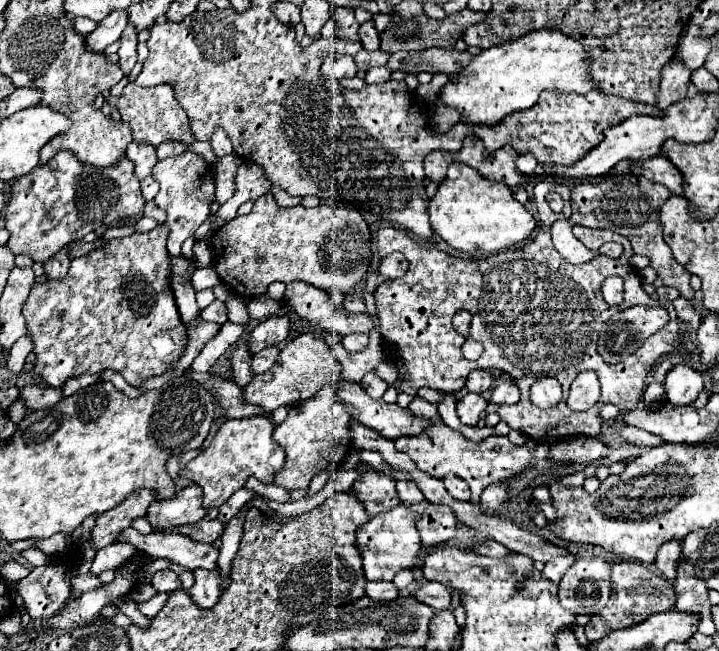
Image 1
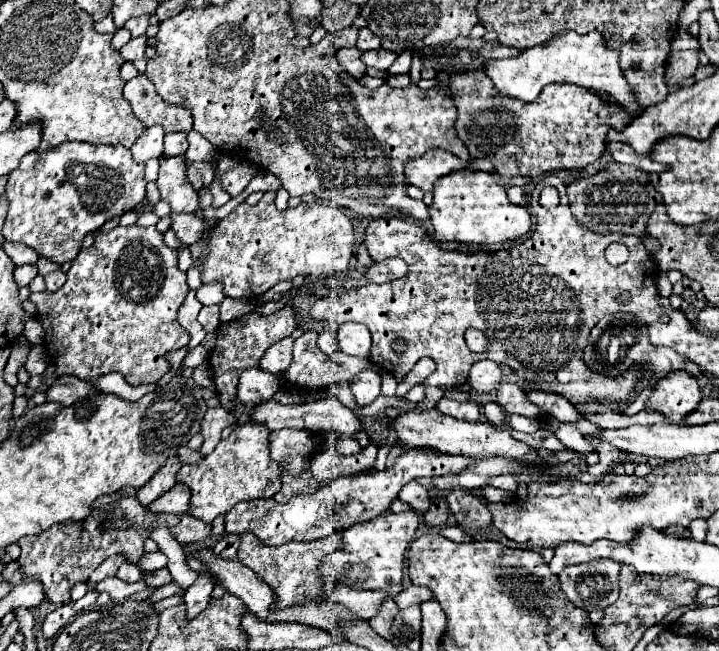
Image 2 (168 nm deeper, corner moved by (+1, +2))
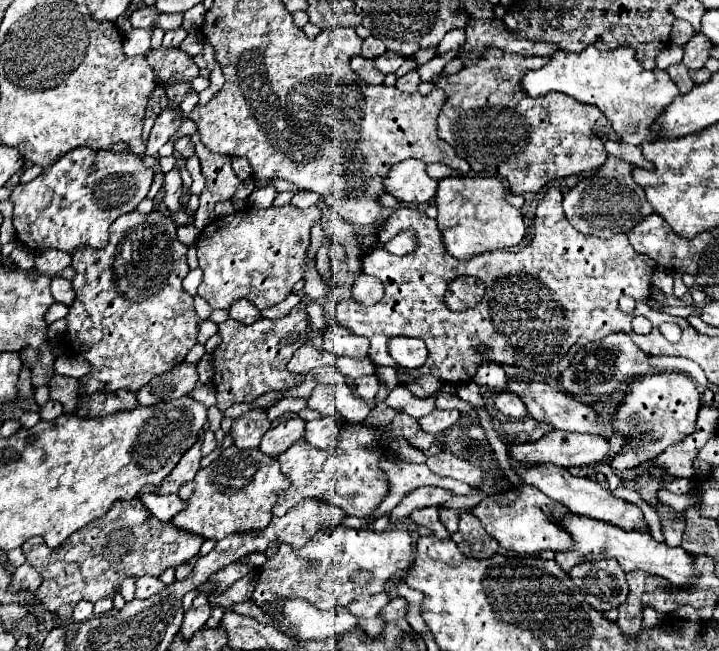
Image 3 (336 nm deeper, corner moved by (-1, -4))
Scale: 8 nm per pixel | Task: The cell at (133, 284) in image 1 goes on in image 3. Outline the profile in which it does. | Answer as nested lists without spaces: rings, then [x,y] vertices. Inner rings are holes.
[[[133,211],[131,215],[123,215],[123,219],[117,219],[113,225],[111,225],[111,231],[109,231],[109,243],[105,249],[91,249],[91,247],[79,247],[75,253],[73,253],[73,263],[71,267],[75,267],[77,271],[77,277],[73,279],[73,291],[75,291],[75,301],[69,305],[69,313],[65,317],[67,321],[67,327],[65,327],[65,333],[63,333],[63,343],[67,345],[69,351],[73,353],[79,353],[87,363],[89,363],[89,373],[83,375],[79,379],[79,393],[87,393],[91,395],[91,391],[119,391],[119,389],[127,389],[127,391],[137,391],[141,389],[143,385],[147,385],[153,377],[157,375],[163,375],[167,371],[171,371],[173,367],[181,365],[185,361],[185,355],[191,351],[191,347],[197,343],[197,313],[193,309],[193,297],[183,289],[181,285],[181,279],[187,275],[189,267],[187,267],[187,247],[183,243],[177,241],[177,227],[169,221],[169,215],[167,213],[159,213],[159,211],[151,211],[149,215],[141,215],[139,211]]]

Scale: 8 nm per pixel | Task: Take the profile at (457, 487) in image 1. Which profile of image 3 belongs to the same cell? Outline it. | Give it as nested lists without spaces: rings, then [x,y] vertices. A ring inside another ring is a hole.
[[[471,511],[461,513],[459,529],[457,529],[457,533],[451,535],[451,539],[457,543],[459,551],[467,557],[487,559],[487,557],[495,555],[497,547],[499,547],[499,543],[495,543],[495,539],[491,539],[491,535],[485,531],[485,527],[479,523],[479,519]]]

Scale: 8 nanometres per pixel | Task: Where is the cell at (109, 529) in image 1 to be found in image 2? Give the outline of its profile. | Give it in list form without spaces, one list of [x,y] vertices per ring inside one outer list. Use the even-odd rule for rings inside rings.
[[[171,457],[167,461],[167,465],[163,465],[147,483],[145,487],[137,489],[137,499],[141,505],[149,505],[151,501],[155,501],[161,493],[169,491],[173,485],[175,485],[175,475],[177,471],[181,469],[181,463],[179,463],[179,457]]]

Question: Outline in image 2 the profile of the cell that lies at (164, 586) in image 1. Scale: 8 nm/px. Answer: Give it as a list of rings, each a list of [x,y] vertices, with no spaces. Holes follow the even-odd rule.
[[[167,567],[165,569],[159,569],[159,571],[145,571],[143,573],[143,579],[145,579],[145,585],[149,589],[161,587],[161,585],[167,585],[167,583],[173,581],[173,577],[171,577],[171,573],[169,573]]]

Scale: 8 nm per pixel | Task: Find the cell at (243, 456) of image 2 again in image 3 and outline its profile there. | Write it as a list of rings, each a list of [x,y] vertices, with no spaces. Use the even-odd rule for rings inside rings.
[[[231,445],[209,467],[199,469],[191,483],[179,489],[177,495],[187,501],[187,507],[171,523],[183,531],[215,541],[237,531],[263,529],[271,521],[271,509],[279,491],[287,491],[289,485],[291,479],[285,479],[277,459],[263,455],[259,449],[239,451]]]

